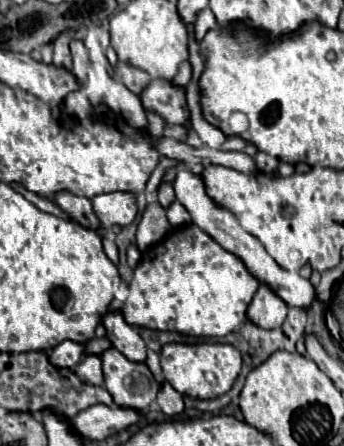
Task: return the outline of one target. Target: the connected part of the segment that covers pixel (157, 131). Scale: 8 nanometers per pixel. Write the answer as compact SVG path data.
M148 113L148 131L152 135L152 139L160 139L164 135L164 129L166 129L166 123L162 121L160 115L154 115L154 113Z

